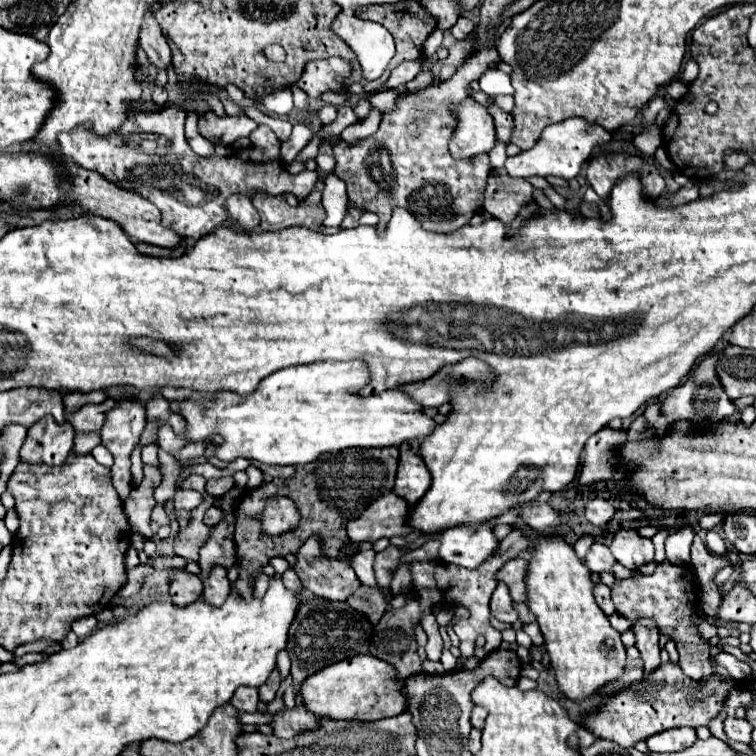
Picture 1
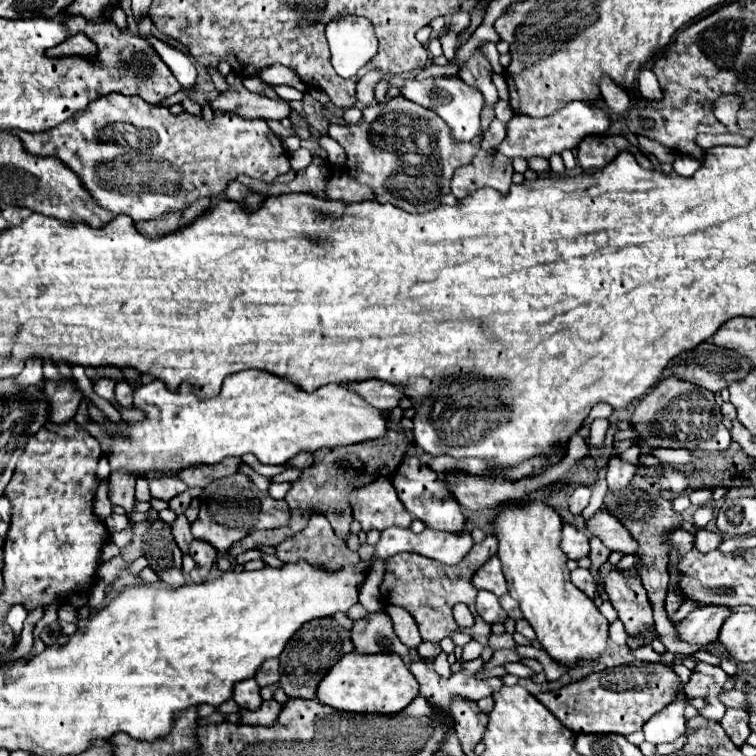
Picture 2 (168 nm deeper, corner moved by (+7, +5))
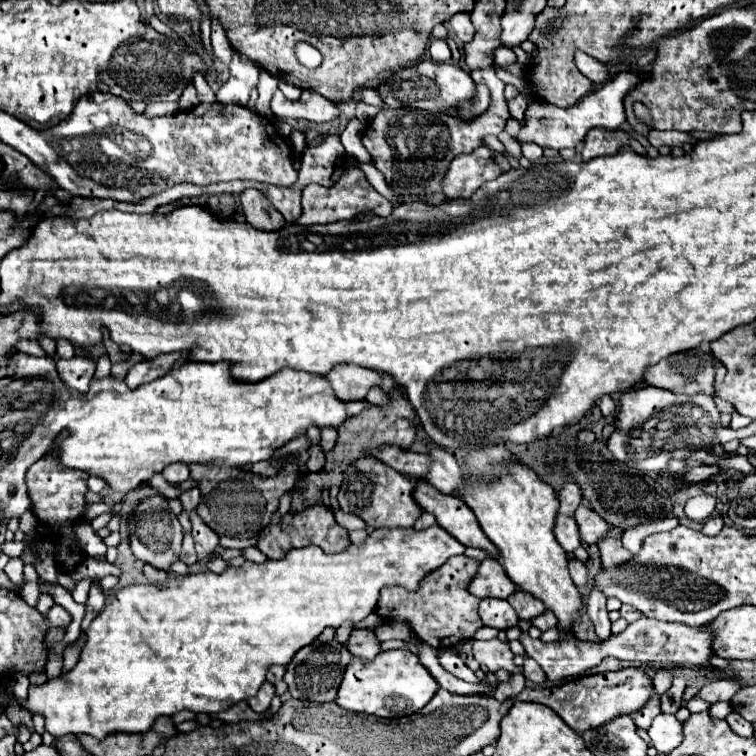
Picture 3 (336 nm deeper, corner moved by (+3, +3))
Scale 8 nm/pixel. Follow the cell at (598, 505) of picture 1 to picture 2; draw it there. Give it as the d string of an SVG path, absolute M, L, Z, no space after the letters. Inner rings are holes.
M578 487L570 497L568 497L568 509L572 515L580 515L584 511L584 507L589 504L590 487Z

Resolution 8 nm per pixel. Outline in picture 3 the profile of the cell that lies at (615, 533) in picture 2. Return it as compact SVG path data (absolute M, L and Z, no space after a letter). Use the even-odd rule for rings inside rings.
M580 505L576 515L574 515L578 527L580 527L580 535L582 541L586 543L600 543L600 539L606 539L608 531L612 529L596 511L592 511L592 507L588 505Z

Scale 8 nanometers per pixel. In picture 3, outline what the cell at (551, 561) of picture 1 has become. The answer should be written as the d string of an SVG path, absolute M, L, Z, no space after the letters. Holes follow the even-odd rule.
M486 447L482 451L472 451L466 457L466 475L460 487L464 503L474 511L482 531L486 537L496 545L500 551L500 563L510 577L510 581L520 587L522 591L530 593L534 599L542 601L546 605L546 611L552 611L558 619L558 629L566 635L572 635L572 627L576 621L580 621L580 609L586 605L584 597L578 593L576 585L570 579L568 573L568 559L566 551L556 543L556 537L552 535L558 515L558 499L550 485L542 483L536 473L528 471L526 467L512 461L512 455L504 447Z

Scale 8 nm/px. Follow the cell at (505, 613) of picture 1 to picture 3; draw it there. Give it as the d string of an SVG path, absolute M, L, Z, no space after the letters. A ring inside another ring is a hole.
M482 599L480 619L486 627L494 627L494 629L508 629L518 623L516 611L510 607L508 601L502 599Z

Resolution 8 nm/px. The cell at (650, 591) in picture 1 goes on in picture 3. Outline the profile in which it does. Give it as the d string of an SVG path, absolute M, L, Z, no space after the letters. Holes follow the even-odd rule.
M718 702L709 708L710 716L715 719L725 719L733 711L729 702Z

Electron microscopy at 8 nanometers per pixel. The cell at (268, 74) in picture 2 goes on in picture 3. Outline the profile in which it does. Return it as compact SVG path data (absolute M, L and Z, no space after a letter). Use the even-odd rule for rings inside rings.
M234 51L232 63L230 63L230 79L218 89L216 93L218 101L246 105L252 89L256 89L258 85L258 75L260 71L256 69L256 65L244 55L238 55Z

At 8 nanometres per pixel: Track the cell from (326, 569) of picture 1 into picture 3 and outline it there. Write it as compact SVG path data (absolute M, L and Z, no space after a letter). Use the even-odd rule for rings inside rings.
M316 505L310 507L302 513L296 515L286 515L284 519L278 519L274 515L272 523L268 529L262 531L260 541L258 541L258 549L268 557L268 559L276 559L276 539L284 543L284 549L288 545L288 549L292 547L306 547L306 545L318 545L324 553L340 553L346 547L350 547L350 539L348 539L348 531L344 527L340 527L334 519L334 513L330 509L326 509L324 505ZM278 535L278 537L276 537Z

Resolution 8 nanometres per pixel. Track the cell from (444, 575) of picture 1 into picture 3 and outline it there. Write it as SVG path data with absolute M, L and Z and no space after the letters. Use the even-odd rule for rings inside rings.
M460 555L448 559L440 569L432 571L432 575L426 575L420 581L420 587L416 591L406 591L404 587L384 587L380 591L380 601L378 601L378 615L384 619L396 619L396 621L406 621L412 631L416 633L418 639L424 643L432 645L434 649L452 649L462 641L468 641L474 637L474 633L484 627L478 615L478 603L470 591L468 583L478 571L478 559Z

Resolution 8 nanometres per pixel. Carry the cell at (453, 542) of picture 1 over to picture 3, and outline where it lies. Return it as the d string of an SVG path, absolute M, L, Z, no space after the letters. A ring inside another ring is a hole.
M432 525L426 531L416 531L416 529L376 529L374 533L368 535L368 541L364 545L350 545L346 551L336 553L336 555L326 555L320 547L304 547L304 549L292 549L288 551L288 555L280 561L268 561L268 563L246 563L242 567L228 567L222 575L216 575L212 571L206 573L194 573L194 575L186 575L180 579L172 579L168 585L130 585L122 591L118 591L112 601L100 611L100 615L90 623L90 627L84 631L86 641L84 647L80 651L78 663L68 671L62 673L54 679L48 679L42 685L30 685L28 687L28 697L26 699L18 699L12 697L22 709L30 711L32 715L42 715L46 721L46 731L54 737L60 739L68 733L76 733L76 735L92 735L96 739L104 739L104 735L114 735L114 733L146 733L154 721L160 715L174 715L182 709L190 709L196 713L220 713L226 707L232 707L240 701L248 701L250 697L256 695L256 691L260 689L260 685L266 681L266 671L268 667L274 665L288 665L292 655L302 649L304 645L310 645L322 631L324 627L340 627L344 621L362 621L368 613L374 611L376 603L378 603L378 595L380 589L386 585L402 585L406 589L416 589L418 583L424 579L424 575L428 575L430 571L438 569L440 565L444 565L452 555L462 555L464 553L464 545L458 543L450 533L446 533L442 527Z

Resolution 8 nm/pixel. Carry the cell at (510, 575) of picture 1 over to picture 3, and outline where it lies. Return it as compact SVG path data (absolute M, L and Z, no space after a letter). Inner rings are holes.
M486 557L480 563L478 573L470 581L468 591L472 595L476 595L478 599L484 599L484 597L506 599L508 595L512 595L516 591L516 585L508 579L508 575L504 575L504 569L500 567L498 559Z

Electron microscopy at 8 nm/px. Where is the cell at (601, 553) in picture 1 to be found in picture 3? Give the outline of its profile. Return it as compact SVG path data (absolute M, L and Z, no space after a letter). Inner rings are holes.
M558 515L558 517L556 517L554 533L556 533L558 543L560 543L568 553L574 553L574 551L582 545L580 533L578 533L578 527L576 527L576 521L574 521L572 517Z

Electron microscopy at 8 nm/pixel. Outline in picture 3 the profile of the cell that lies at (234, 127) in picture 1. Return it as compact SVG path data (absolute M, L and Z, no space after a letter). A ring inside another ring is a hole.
M276 91L272 97L270 107L278 119L308 119L314 123L328 123L340 115L338 105L316 95L316 91L302 91L298 101L290 101Z

